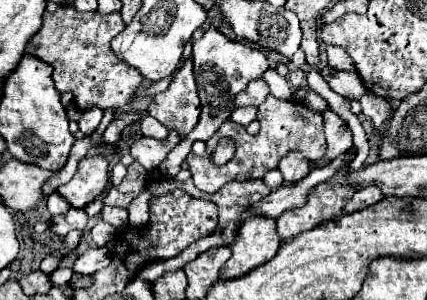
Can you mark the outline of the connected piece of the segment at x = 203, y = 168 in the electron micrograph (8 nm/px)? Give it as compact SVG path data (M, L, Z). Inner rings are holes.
M269 95L267 101L259 107L259 123L261 123L259 133L249 135L245 131L245 127L235 125L233 121L225 121L217 129L217 133L207 141L205 155L201 155L201 157L193 155L193 153L187 155L187 163L189 163L191 175L193 175L193 183L201 191L215 193L229 181L261 179L269 169L277 167L277 163L281 161L283 155L287 155L293 149L301 151L313 163L323 161L323 157L325 157L325 135L323 135L323 117L321 117L321 113L317 113L313 109L307 109L305 105L301 105L297 101L283 101L283 99L277 99L277 97ZM223 137L235 141L235 155L229 163L215 165L211 161L211 155L213 155L215 147L219 145L219 141Z

